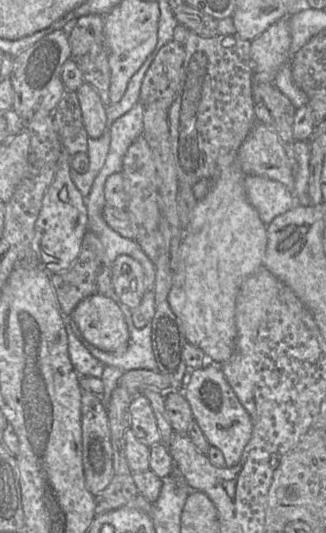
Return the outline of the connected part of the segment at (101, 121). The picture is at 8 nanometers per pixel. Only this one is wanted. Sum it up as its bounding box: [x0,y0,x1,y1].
[76,82,107,138]

